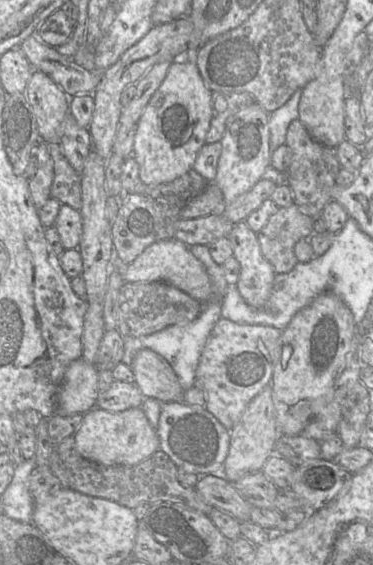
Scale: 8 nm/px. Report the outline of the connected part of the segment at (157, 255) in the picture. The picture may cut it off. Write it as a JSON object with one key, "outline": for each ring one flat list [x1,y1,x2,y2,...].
{"outline":[[174,238,154,242,127,266,123,280,131,283,166,282,199,302,206,303,213,298,213,286,205,267,192,254,189,247]]}

